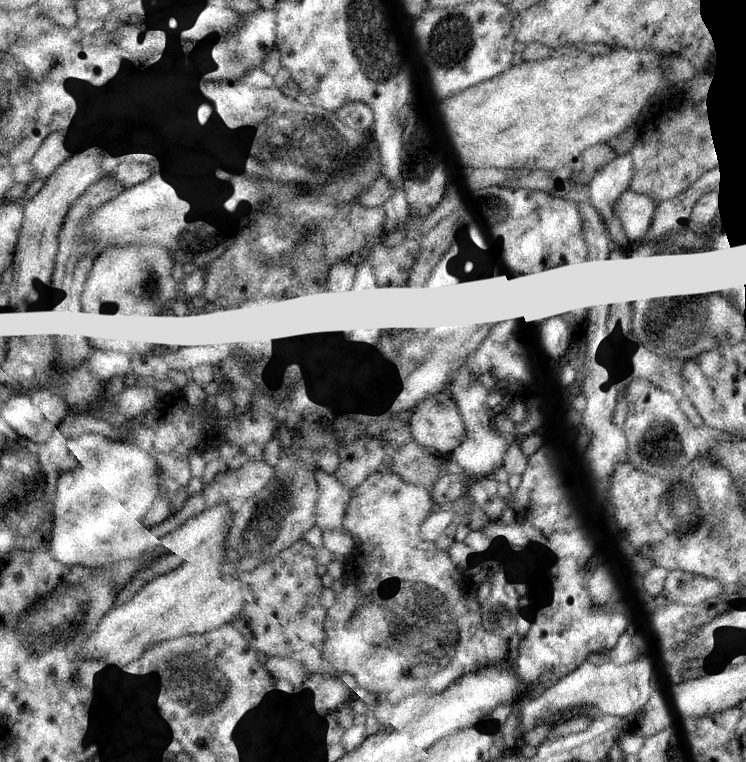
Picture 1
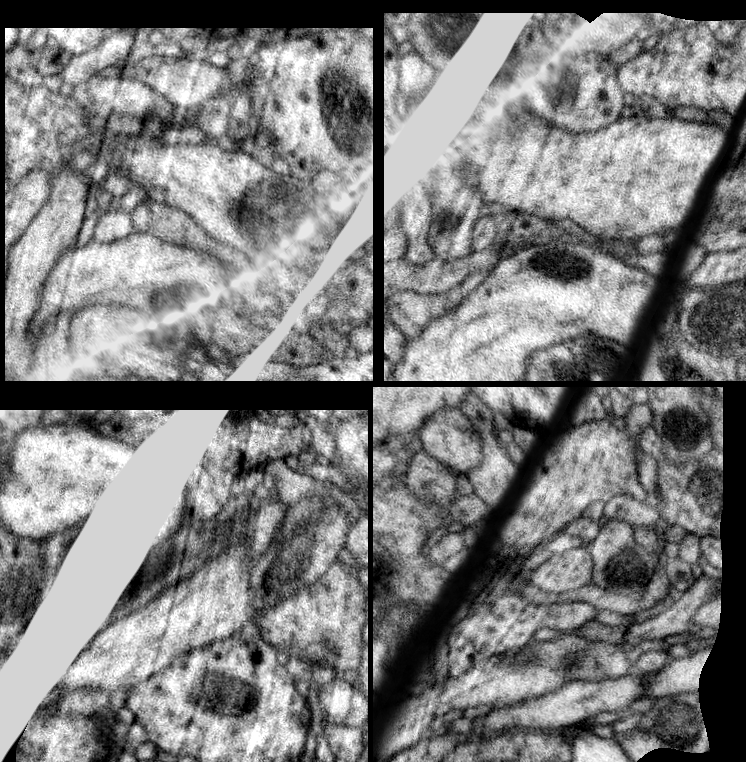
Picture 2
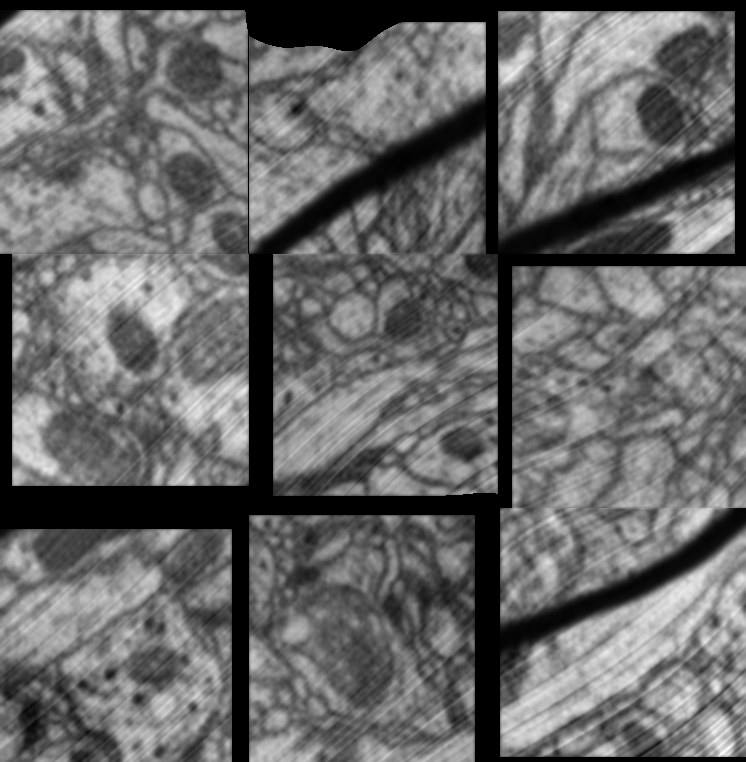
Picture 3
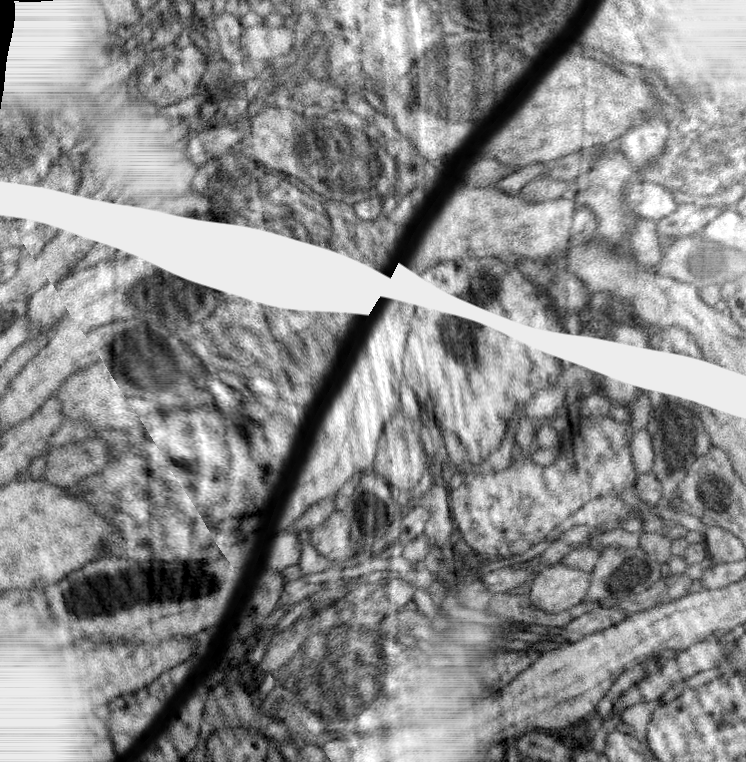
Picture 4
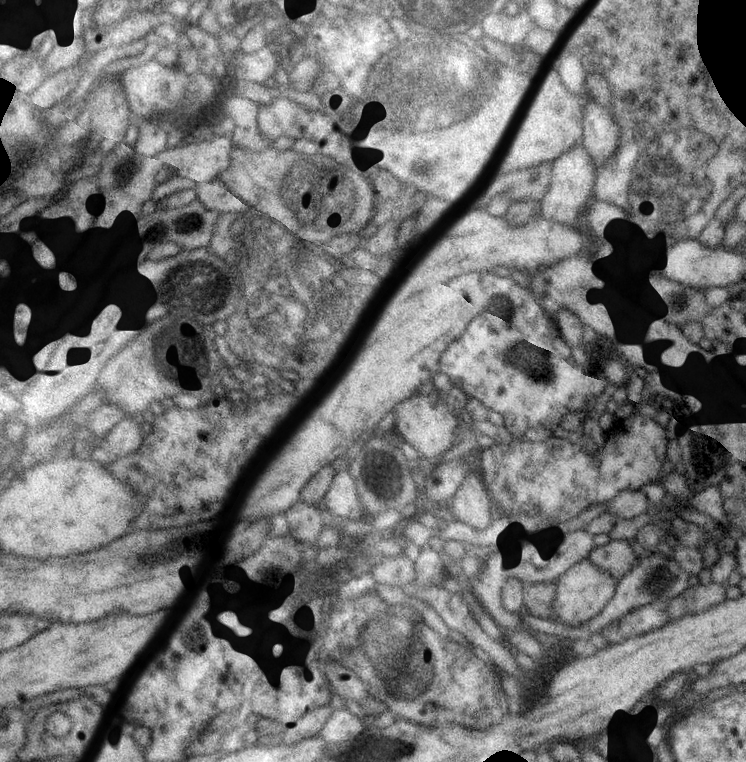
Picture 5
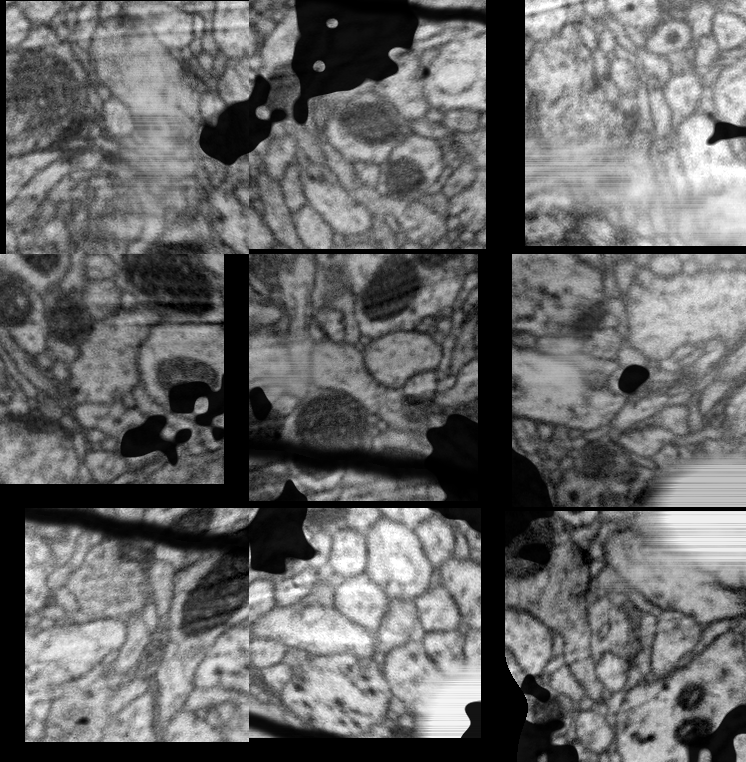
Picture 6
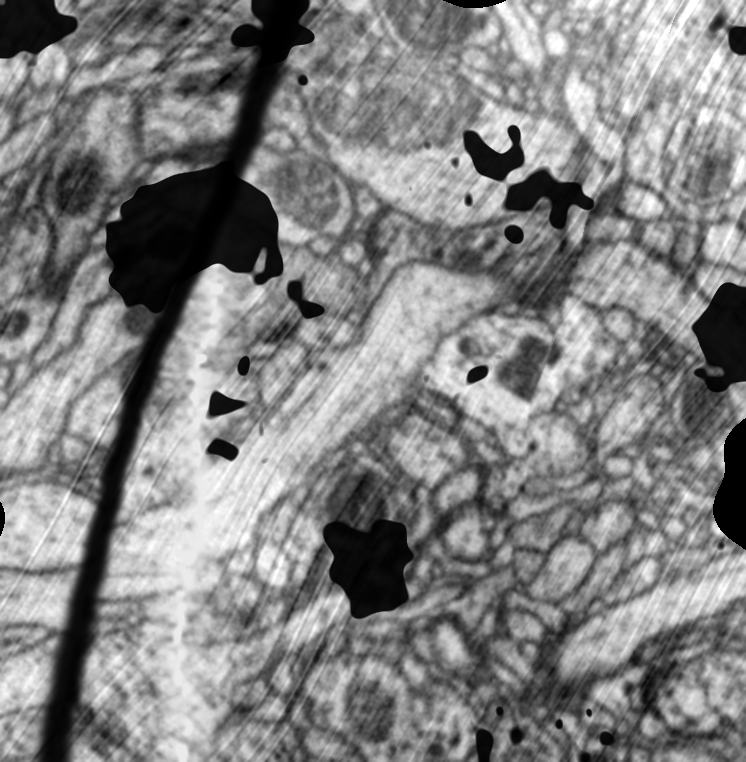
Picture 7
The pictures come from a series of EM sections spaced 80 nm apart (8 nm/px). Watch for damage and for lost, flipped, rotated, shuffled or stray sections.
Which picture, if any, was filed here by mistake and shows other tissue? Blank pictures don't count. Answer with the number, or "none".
6

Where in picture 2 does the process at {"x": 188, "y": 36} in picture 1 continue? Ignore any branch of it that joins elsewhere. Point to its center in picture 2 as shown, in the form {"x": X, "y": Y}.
{"x": 185, "y": 82}

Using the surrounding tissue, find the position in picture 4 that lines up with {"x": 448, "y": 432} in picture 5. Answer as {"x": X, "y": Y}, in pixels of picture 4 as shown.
{"x": 422, "y": 473}

